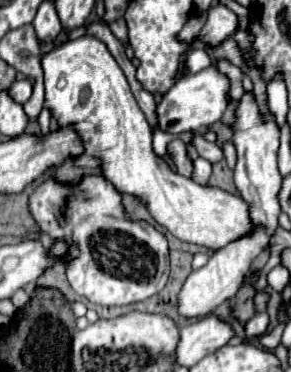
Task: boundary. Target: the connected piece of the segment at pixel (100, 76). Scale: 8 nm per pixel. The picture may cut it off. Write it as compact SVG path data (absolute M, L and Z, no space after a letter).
M82 35L78 39L62 43L52 53L46 53L42 57L42 69L46 89L44 107L48 107L54 113L58 125L76 127L76 131L82 135L86 143L86 153L100 157L104 161L106 179L110 179L110 183L114 183L120 191L144 199L148 203L152 217L160 225L164 225L174 237L186 243L202 245L210 251L218 251L218 247L226 247L226 243L234 243L234 239L242 239L242 235L252 235L256 231L256 225L250 219L250 205L240 195L186 179L174 173L160 157L152 153L152 127L142 115L122 69L118 67L108 47L100 39L94 39L94 35Z

